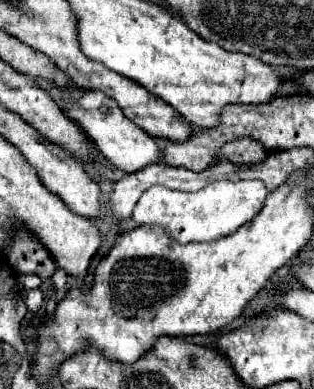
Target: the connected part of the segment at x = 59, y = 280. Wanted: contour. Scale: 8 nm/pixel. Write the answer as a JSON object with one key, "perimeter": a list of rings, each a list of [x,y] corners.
{"perimeter":[[[57,269],[54,276],[52,277],[53,284],[57,289],[57,294],[56,294],[57,303],[60,302],[65,296],[66,293],[65,285],[67,283],[67,278],[68,275],[62,269]]]}

